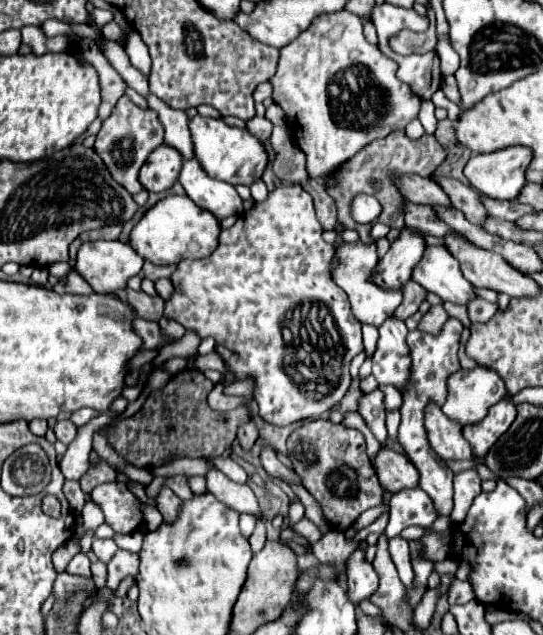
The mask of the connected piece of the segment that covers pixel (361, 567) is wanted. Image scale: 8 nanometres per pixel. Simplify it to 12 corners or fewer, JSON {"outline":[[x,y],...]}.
{"outline":[[356,549],[348,561],[348,597],[358,607],[378,589],[374,567]]}

